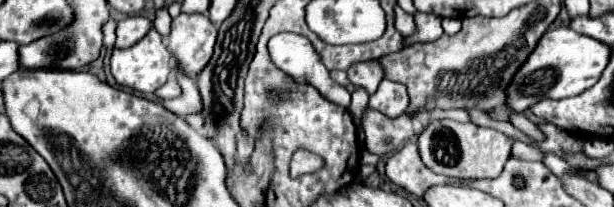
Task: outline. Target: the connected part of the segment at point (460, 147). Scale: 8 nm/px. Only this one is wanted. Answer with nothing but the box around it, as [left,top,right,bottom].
[417,119,513,179]

